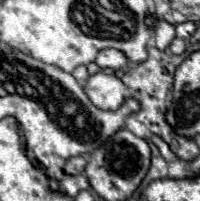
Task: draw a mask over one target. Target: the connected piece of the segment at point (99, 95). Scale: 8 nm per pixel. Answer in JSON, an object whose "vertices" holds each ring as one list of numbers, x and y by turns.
{"vertices":[[106,71,90,75,90,79,84,85,84,91,96,107,108,111,116,111,126,97,126,85,122,83,122,79]]}

